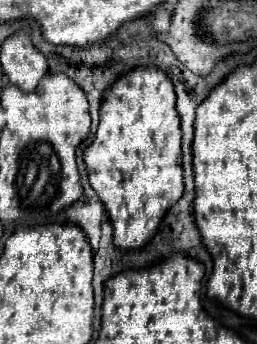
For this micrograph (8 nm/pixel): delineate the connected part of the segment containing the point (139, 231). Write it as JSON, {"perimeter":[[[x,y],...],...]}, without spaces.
{"perimeter":[[[134,68],[104,94],[100,124],[92,144],[84,148],[84,162],[90,186],[108,210],[118,248],[142,248],[156,234],[164,212],[180,200],[184,192],[180,138],[176,94],[164,70]]]}

